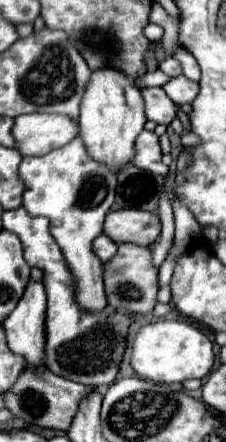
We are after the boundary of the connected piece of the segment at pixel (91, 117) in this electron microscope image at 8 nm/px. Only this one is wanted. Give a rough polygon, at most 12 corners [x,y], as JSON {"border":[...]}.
{"border":[[94,70],[80,102],[92,158],[118,170],[146,124],[120,70]]}

